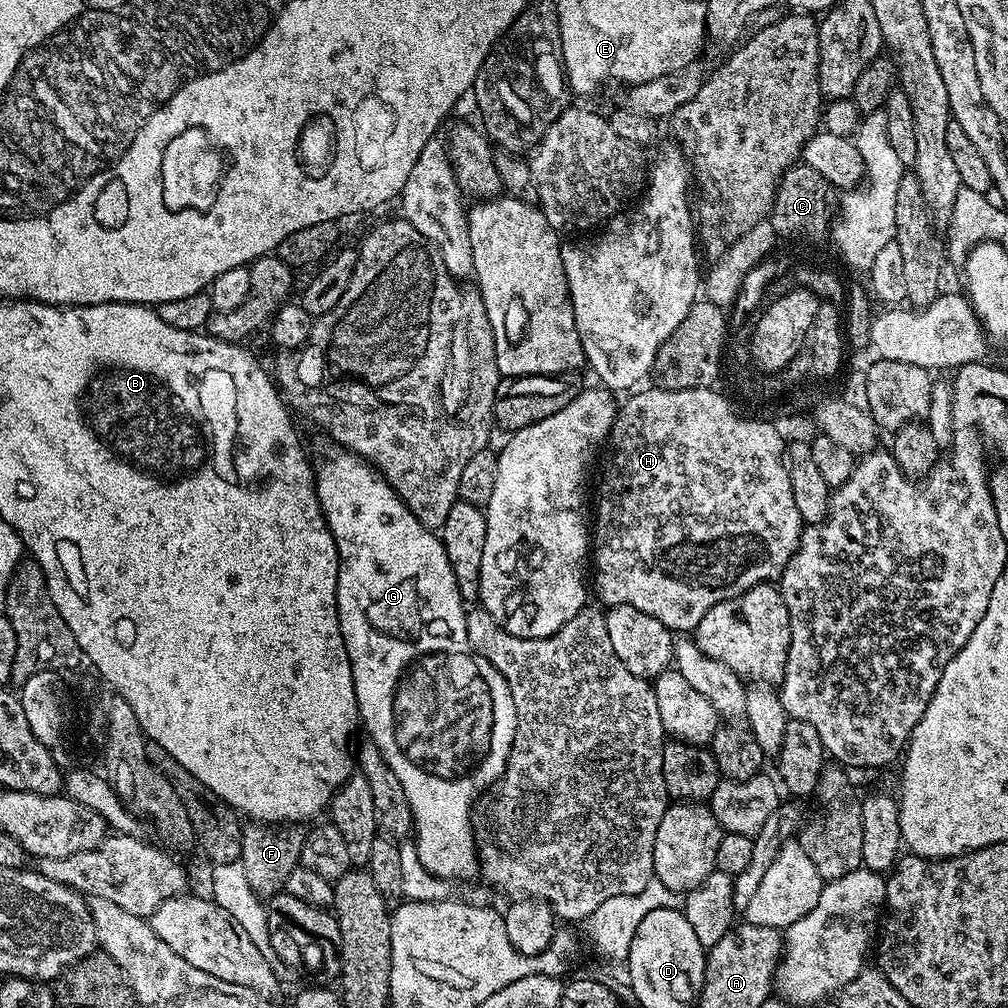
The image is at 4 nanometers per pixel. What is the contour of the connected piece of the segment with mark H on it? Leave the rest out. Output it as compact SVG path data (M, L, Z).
M649 386L645 392L640 391L633 391L627 397L629 400L619 405L616 421L612 424L612 457L609 458L608 469L600 480L600 501L596 504L594 531L590 536L590 560L591 563L596 563L594 592L595 595L596 592L600 595L601 605L629 604L634 610L640 610L650 618L658 618L658 622L671 628L673 633L688 634L695 630L698 622L702 622L702 618L718 602L733 600L759 584L779 581L790 558L796 553L802 521L798 508L794 506L794 492L790 490L786 440L780 437L779 430L772 425L774 423L764 418L739 416L740 412L730 403L729 397L724 394L719 396L715 387L666 390Z

